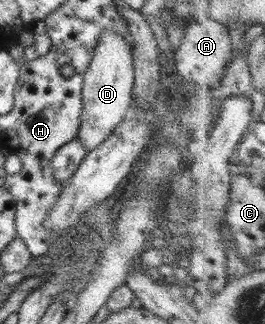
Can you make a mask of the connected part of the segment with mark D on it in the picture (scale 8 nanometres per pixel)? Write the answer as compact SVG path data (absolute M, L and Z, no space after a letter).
M103 29L97 40L91 61L83 73L81 87L82 108L76 139L85 152L93 152L97 146L103 144L105 138L111 135L113 128L122 122L131 109L134 79L131 50L129 44L119 38L119 34L111 34L109 29Z

